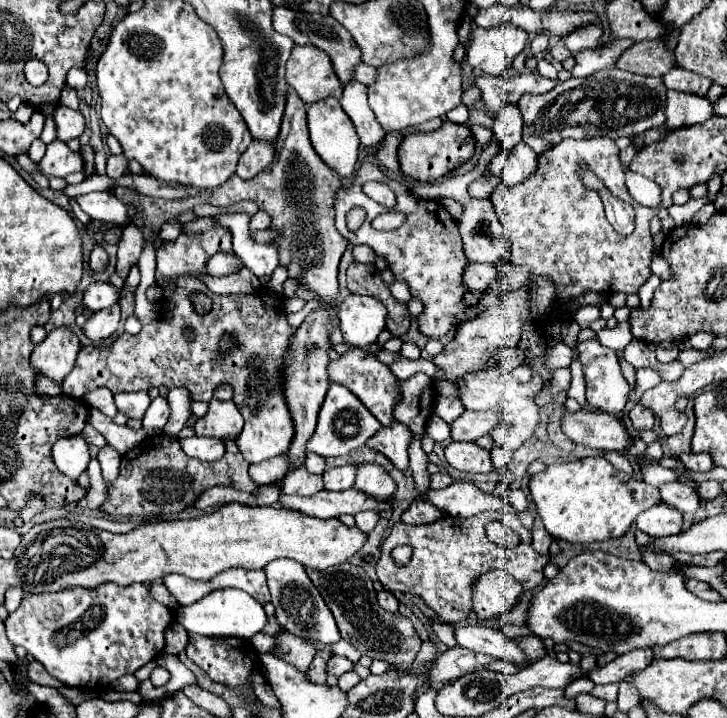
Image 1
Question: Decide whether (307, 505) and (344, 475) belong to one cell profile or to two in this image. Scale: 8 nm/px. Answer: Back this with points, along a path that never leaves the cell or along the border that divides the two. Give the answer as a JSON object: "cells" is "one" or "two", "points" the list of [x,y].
{"cells":"two","points":[[324,489],[332,491],[343,491],[354,487]]}

